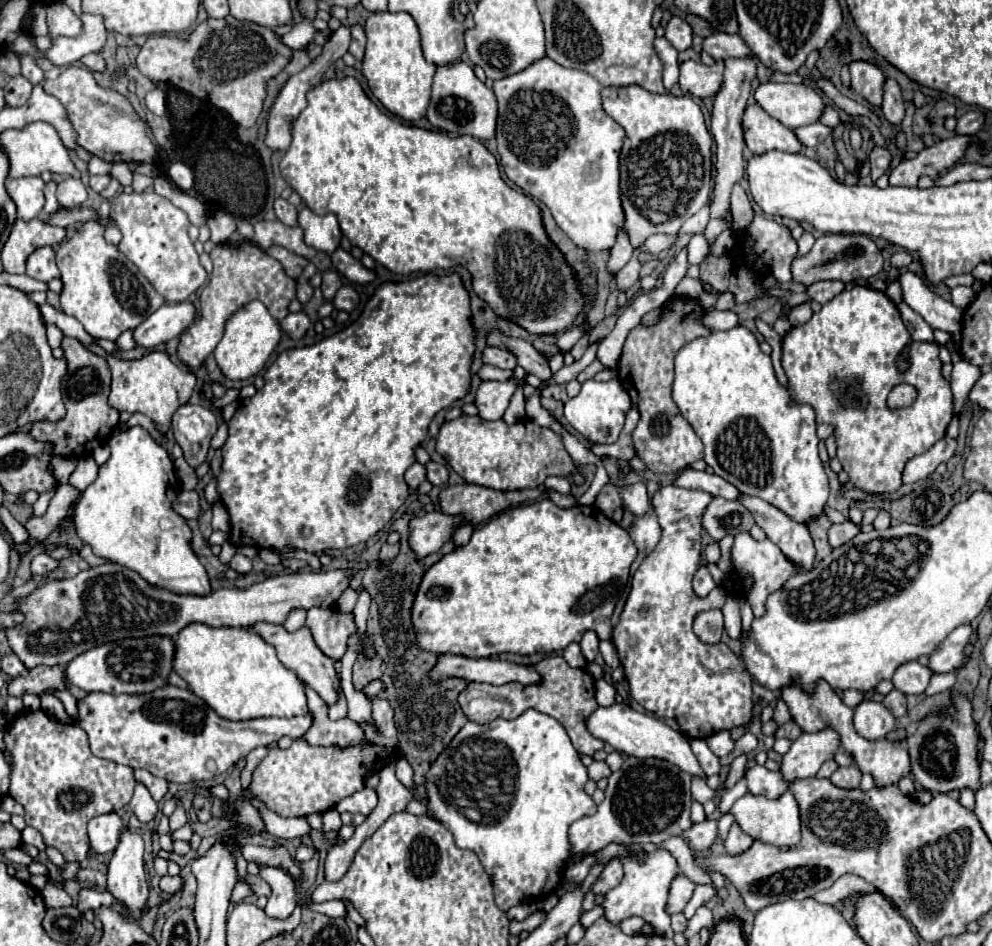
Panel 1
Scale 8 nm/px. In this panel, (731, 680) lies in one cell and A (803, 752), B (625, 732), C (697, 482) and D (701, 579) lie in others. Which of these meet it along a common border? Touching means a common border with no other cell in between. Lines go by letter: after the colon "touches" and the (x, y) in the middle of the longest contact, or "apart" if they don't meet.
A: apart
B: touches (653, 715)
C: touches (693, 489)
D: touches (692, 584)

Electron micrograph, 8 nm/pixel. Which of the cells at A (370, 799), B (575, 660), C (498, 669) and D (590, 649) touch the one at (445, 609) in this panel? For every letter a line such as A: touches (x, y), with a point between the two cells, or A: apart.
A: apart
B: touches (569, 644)
C: touches (466, 656)
D: touches (591, 630)

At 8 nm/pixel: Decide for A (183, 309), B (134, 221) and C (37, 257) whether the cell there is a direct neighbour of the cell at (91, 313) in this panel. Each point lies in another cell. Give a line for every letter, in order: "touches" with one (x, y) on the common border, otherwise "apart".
A: touches (147, 315)
B: touches (142, 273)
C: touches (55, 262)

